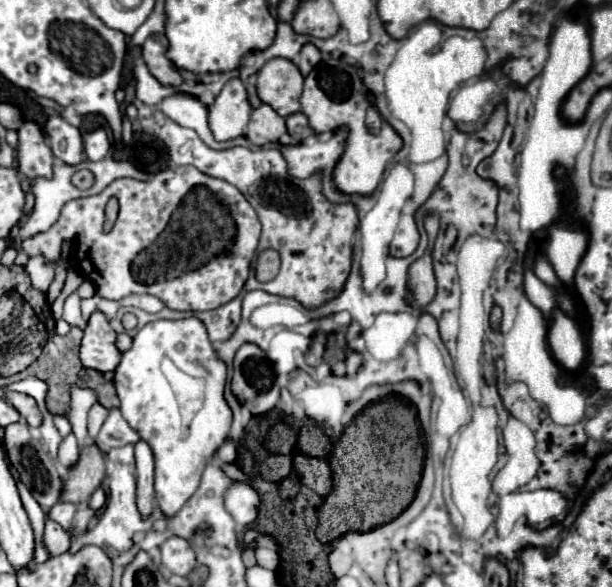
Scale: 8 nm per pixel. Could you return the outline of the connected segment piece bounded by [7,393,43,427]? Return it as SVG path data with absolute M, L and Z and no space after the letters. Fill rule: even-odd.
M7 393L7 401L11 401L15 405L15 409L21 413L21 417L31 425L31 427L39 427L43 423L41 411L35 403L33 397L23 395L23 393Z

